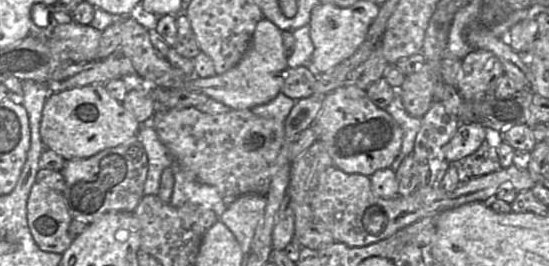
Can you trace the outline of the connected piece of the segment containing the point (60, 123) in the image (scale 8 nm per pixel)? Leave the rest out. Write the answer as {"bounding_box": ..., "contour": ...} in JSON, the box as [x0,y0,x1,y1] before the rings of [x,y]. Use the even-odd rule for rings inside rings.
{"bounding_box":[40,85,141,161],"contour":[[[88,85],[51,93],[44,104],[40,124],[40,136],[45,149],[52,150],[65,161],[89,158],[97,153],[126,143],[137,137],[141,124],[122,103],[112,98],[104,85]]]}

